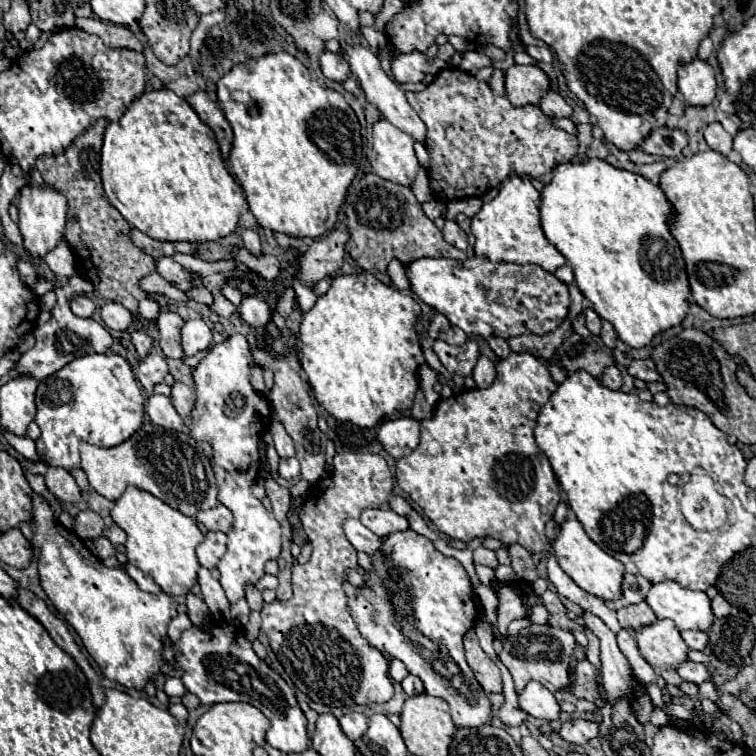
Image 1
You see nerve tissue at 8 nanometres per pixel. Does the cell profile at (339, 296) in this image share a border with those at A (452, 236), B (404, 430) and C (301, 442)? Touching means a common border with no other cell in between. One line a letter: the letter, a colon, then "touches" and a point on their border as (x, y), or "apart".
A: apart
B: touches (393, 418)
C: touches (305, 380)

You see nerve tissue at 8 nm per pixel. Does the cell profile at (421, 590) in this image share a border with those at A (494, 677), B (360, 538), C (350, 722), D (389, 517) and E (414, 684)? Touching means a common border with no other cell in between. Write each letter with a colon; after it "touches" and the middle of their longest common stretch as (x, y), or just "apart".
A: touches (467, 661)
B: touches (380, 548)
C: apart
D: touches (396, 532)
E: touches (420, 679)

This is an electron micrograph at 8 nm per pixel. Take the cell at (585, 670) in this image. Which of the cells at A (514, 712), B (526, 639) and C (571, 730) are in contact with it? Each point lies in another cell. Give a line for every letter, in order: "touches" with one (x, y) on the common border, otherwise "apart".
A: apart
B: touches (569, 681)
C: apart

